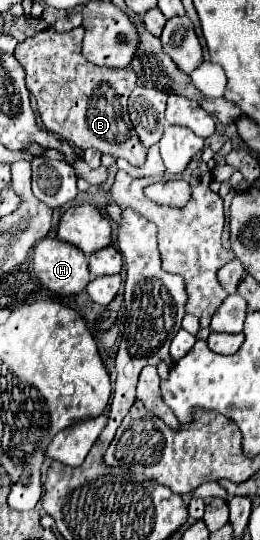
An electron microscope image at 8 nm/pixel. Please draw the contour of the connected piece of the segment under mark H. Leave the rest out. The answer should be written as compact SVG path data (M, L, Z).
M43 238L33 250L35 276L55 294L71 296L91 282L87 256L59 238Z

